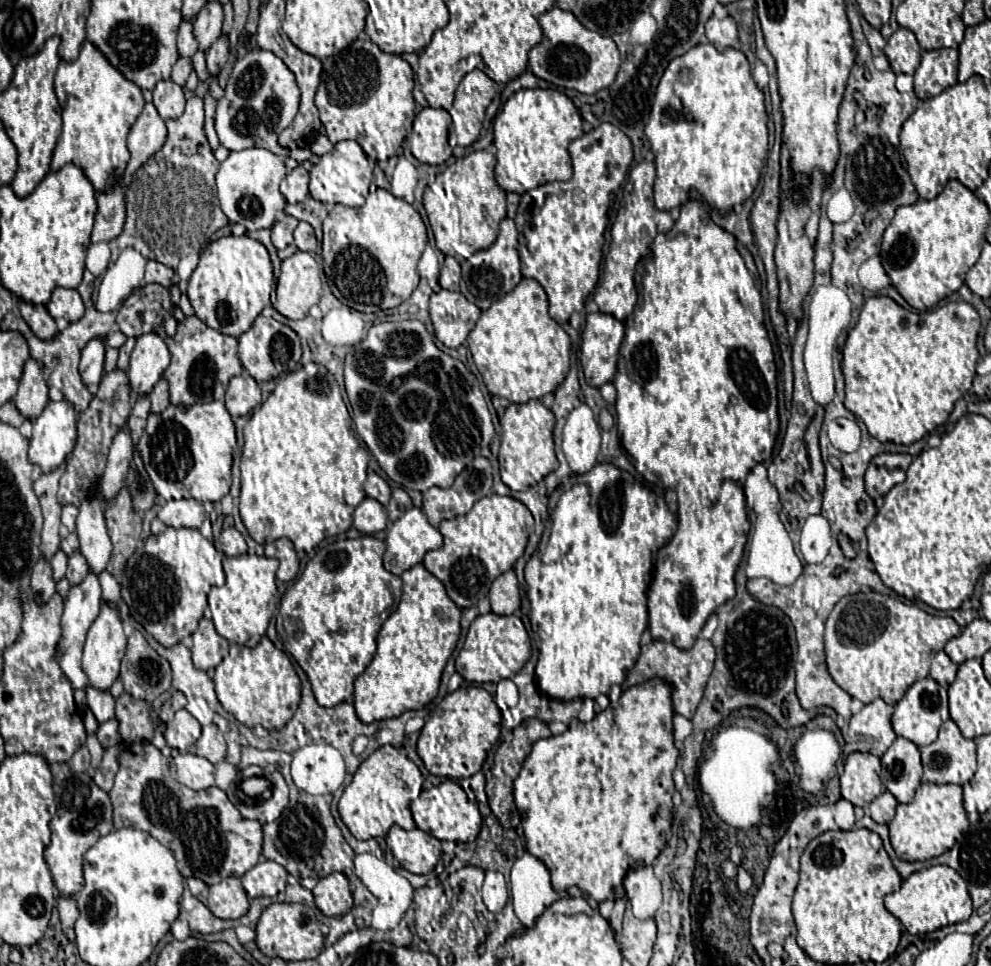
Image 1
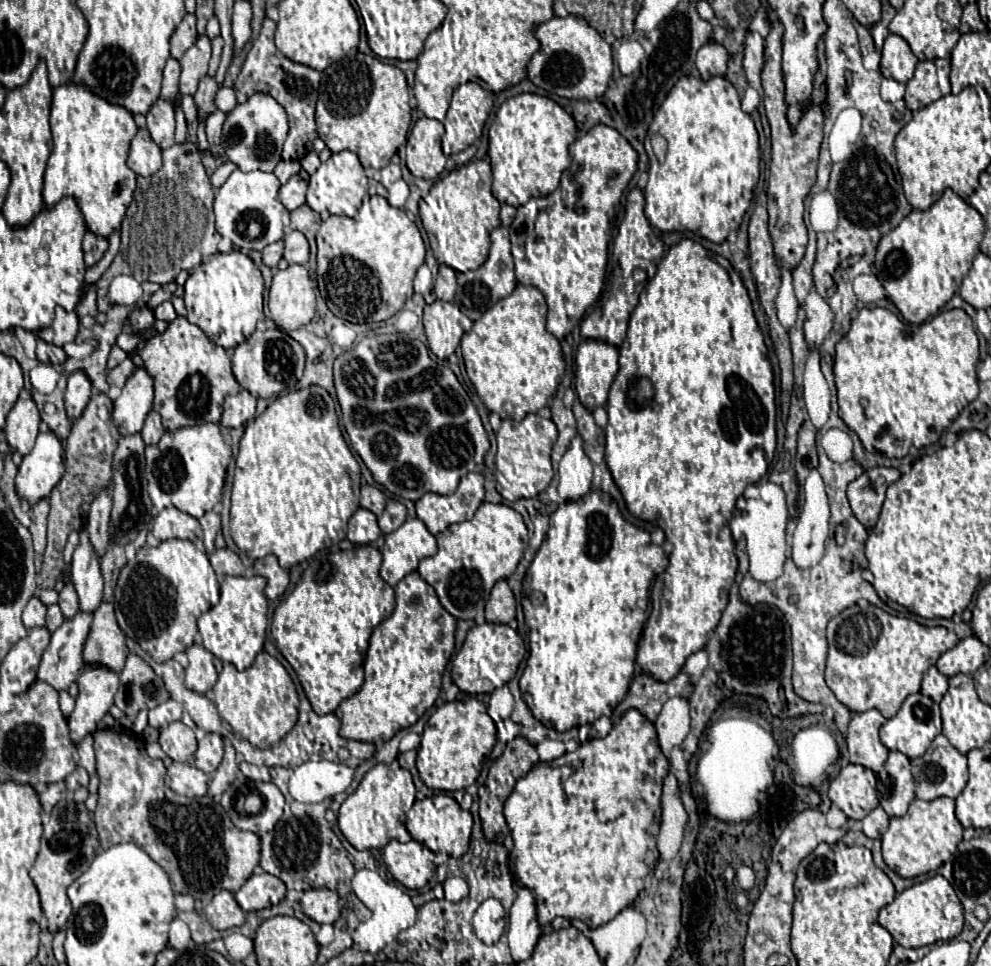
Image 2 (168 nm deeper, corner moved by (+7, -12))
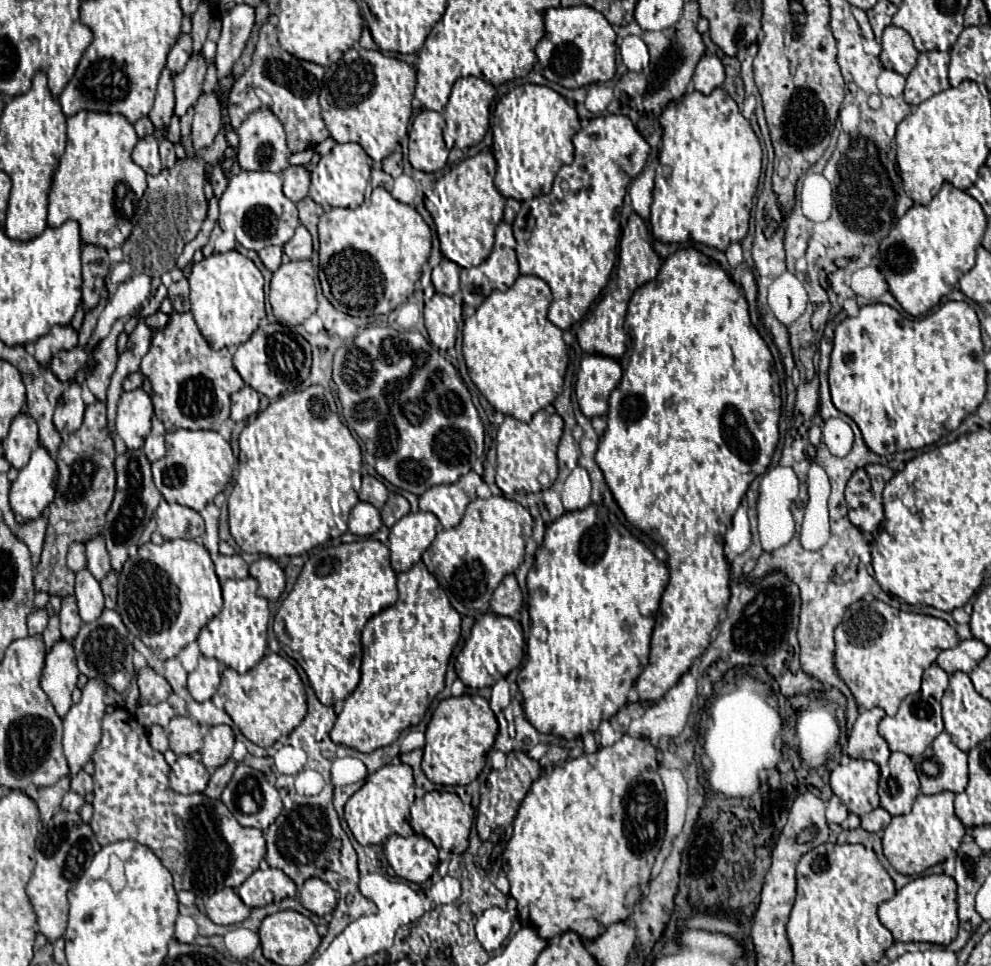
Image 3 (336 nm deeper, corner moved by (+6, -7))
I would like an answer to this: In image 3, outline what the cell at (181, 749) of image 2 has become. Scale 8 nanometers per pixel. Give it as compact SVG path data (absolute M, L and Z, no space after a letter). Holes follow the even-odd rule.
M177 716L169 722L167 728L169 734L169 748L177 754L195 754L203 746L201 728L197 722L193 722L189 716Z

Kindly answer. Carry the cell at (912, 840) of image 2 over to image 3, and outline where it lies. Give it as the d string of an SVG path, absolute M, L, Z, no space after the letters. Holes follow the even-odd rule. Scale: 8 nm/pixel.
M939 792L933 796L919 794L909 814L893 816L883 834L883 854L897 872L917 876L929 866L947 860L959 848L961 838L965 836L965 826L953 812L953 798L953 792Z

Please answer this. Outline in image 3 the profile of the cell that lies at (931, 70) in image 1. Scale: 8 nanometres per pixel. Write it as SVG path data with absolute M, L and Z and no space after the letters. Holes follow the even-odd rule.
M939 50L921 52L917 58L917 66L907 76L905 102L917 106L923 100L931 98L933 94L947 90L949 88L947 66L949 66L949 52Z

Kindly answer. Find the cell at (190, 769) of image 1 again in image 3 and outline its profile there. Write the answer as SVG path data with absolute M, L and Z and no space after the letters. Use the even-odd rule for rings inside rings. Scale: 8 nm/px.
M179 756L177 762L171 766L171 788L179 794L195 794L203 792L209 782L207 768L195 760L193 756Z

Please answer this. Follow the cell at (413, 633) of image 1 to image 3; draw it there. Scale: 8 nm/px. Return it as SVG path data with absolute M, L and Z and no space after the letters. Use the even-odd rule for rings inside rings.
M423 562L415 564L411 570L397 574L399 600L381 610L377 616L369 618L361 634L363 644L363 662L361 662L361 680L355 692L345 700L341 714L335 720L331 730L331 740L339 746L349 746L359 752L373 752L377 748L393 744L405 728L417 726L425 716L433 698L445 686L445 670L453 654L455 644L461 636L461 616L453 610L447 594L441 590L437 580L429 574Z

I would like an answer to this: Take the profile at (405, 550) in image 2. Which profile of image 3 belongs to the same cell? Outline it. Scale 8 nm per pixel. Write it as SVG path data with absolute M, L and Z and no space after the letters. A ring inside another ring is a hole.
M411 512L403 516L389 534L391 568L395 572L405 572L421 560L421 554L429 548L435 538L439 520L429 512Z

